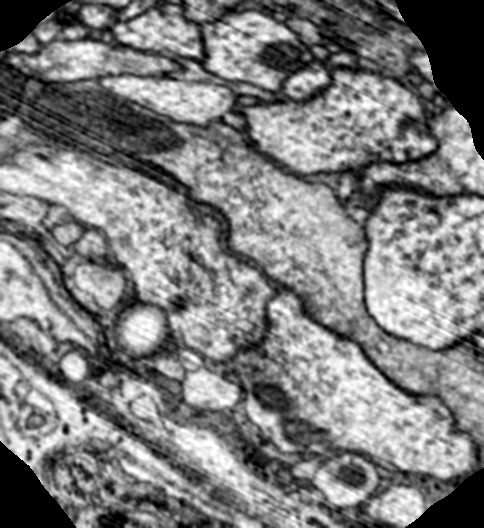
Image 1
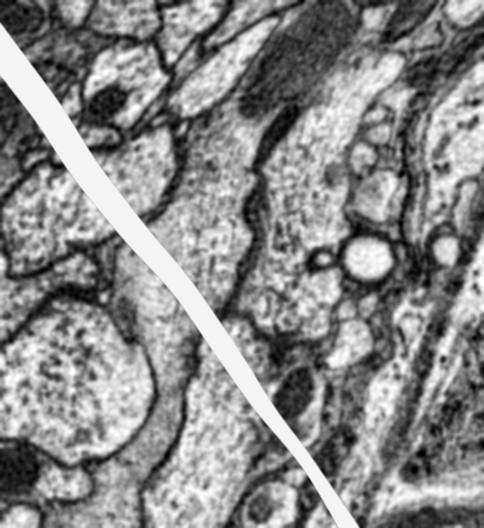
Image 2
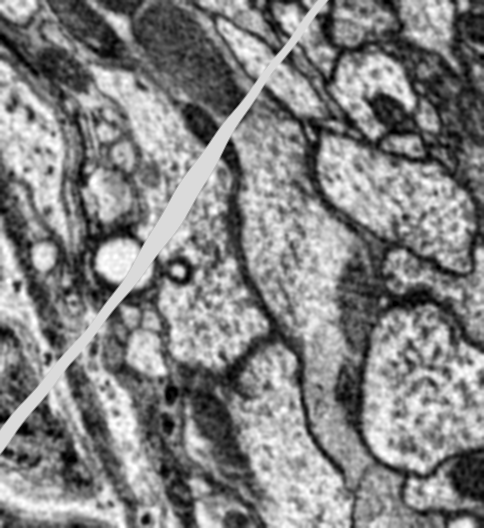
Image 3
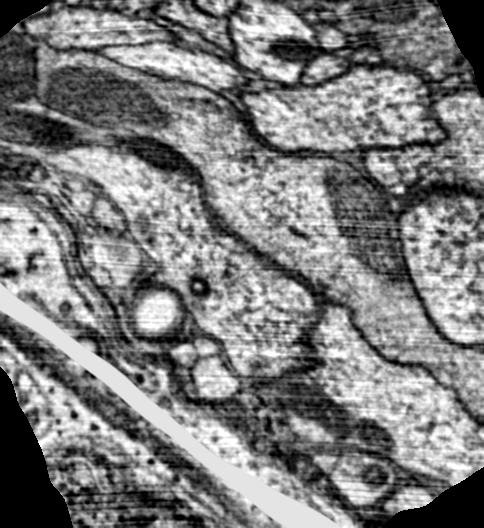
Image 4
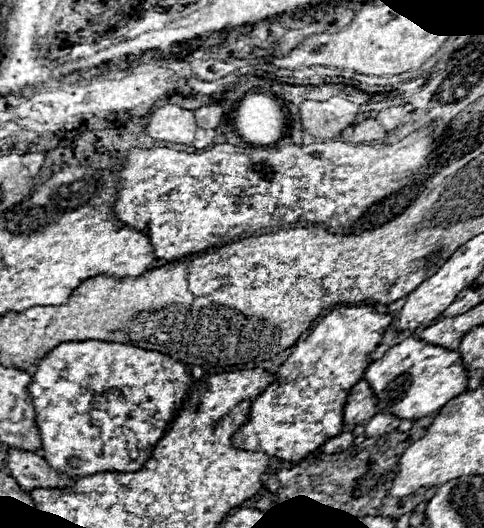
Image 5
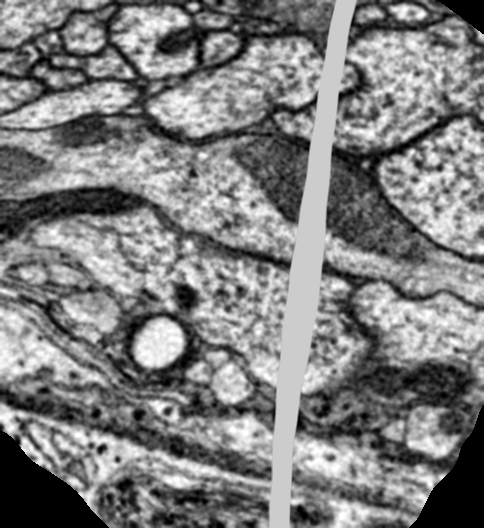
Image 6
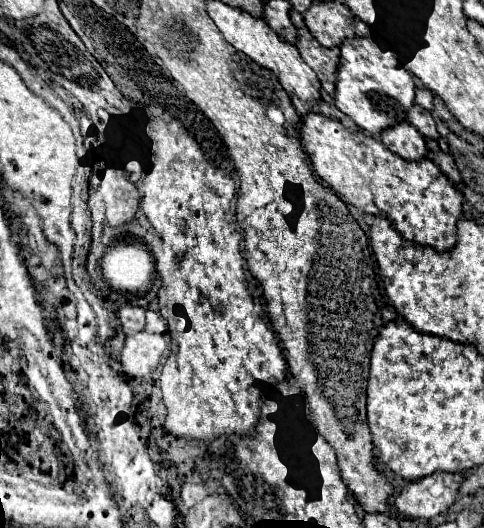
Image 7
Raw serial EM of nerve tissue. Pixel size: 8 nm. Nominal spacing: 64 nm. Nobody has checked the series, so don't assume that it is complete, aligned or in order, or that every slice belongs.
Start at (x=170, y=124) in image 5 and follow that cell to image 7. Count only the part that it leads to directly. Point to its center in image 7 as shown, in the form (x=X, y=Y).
(x=143, y=351)

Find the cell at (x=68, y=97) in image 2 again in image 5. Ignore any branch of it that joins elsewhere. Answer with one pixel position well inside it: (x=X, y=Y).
(x=382, y=424)

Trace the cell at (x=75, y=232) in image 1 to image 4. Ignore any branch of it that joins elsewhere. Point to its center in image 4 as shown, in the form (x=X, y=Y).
(x=83, y=202)

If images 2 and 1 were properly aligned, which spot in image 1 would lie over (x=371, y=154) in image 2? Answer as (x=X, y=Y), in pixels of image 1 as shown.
(x=82, y=244)

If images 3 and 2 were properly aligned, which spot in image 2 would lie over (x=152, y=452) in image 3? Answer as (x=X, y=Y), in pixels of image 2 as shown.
(x=347, y=440)

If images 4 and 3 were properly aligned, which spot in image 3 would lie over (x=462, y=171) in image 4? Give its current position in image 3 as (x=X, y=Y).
(x=459, y=308)

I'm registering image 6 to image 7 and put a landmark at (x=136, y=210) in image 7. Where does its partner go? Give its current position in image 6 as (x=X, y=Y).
(x=117, y=303)

